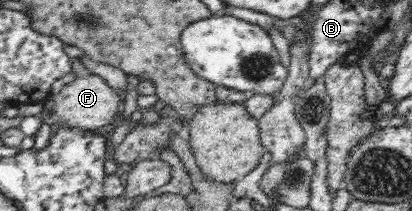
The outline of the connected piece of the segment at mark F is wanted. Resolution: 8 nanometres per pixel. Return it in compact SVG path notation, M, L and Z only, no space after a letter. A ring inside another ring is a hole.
M88 74L76 77L72 82L62 87L54 95L55 112L65 124L84 130L96 130L106 124L111 124L115 115L118 115L120 95L98 75Z

